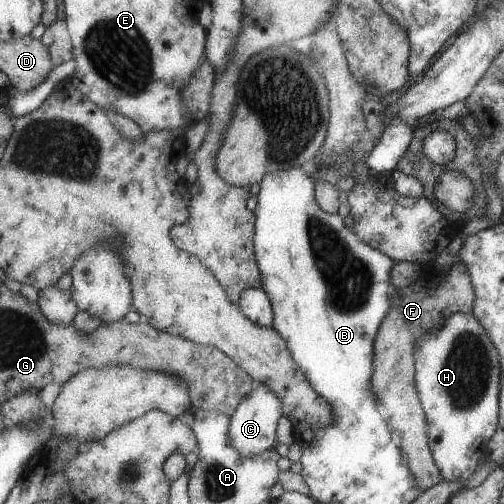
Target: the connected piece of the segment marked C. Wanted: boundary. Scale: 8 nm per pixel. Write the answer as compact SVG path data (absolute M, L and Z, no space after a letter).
M254 384L250 394L243 398L229 417L226 432L229 446L245 458L255 457L259 453L273 448L276 444L275 429L281 416L281 403L276 394L265 385Z

